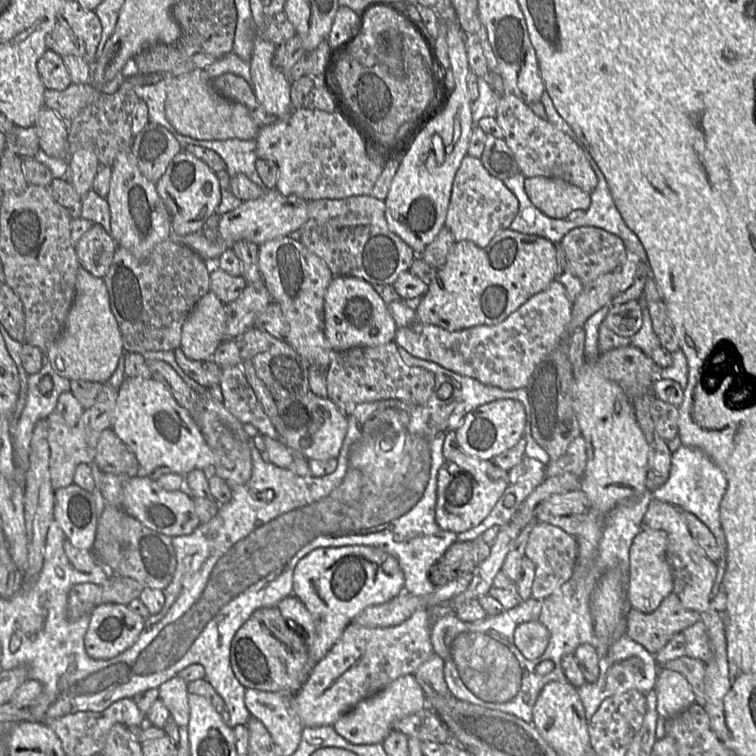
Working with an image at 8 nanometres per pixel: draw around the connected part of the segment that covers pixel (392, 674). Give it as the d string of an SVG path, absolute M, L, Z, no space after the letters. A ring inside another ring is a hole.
M511 519L501 529L491 546L487 560L479 565L466 591L446 604L415 611L403 623L384 628L370 628L350 622L340 639L326 656L312 668L306 682L292 699L291 708L303 727L333 726L359 702L384 689L395 679L415 674L418 667L433 654L431 629L434 621L447 612L455 612L466 601L488 595L495 576L502 570L512 542L520 527Z

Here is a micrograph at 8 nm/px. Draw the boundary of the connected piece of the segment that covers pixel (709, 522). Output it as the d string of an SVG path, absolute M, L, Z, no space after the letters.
M680 445L672 452L668 480L652 492L659 500L666 501L700 519L713 533L721 549L726 553L727 539L720 520L720 503L727 489L727 478L722 469L702 450Z

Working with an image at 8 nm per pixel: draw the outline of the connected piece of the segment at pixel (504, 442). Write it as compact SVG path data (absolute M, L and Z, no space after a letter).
M500 399L481 405L466 414L455 430L459 448L467 455L492 460L517 444L523 437L526 424L524 405L515 399Z

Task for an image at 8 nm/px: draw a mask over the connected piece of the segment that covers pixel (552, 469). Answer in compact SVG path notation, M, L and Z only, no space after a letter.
M579 435L572 440L563 456L547 464L546 477L552 477L566 472L583 476L586 466L586 442L584 437Z

